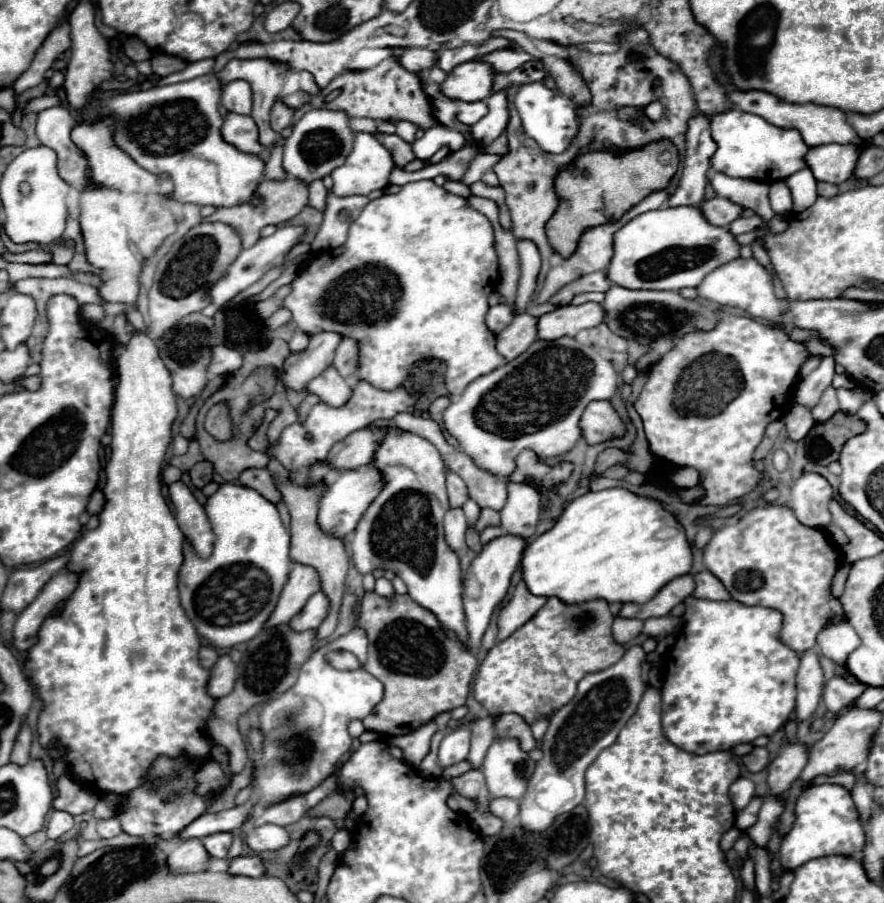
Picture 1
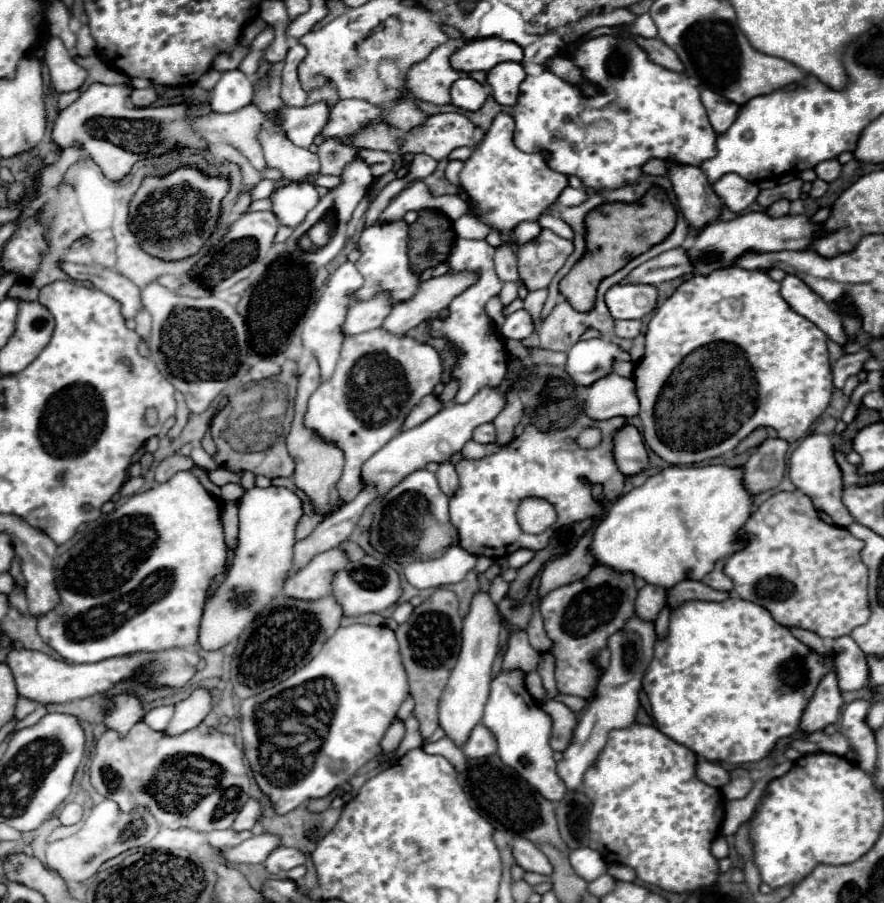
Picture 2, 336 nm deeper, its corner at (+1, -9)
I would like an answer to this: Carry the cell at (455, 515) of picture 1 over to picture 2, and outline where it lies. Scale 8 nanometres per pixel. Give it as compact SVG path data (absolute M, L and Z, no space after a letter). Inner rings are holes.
M445 461L445 463L439 463L439 471L437 471L437 479L439 479L439 487L441 491L451 497L459 485L457 481L457 473L455 473L455 465L451 461Z

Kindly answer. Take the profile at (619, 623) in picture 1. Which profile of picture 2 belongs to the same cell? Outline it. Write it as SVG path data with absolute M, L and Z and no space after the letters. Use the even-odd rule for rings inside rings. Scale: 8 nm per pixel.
M645 585L635 601L635 613L641 619L649 619L655 621L657 613L665 607L667 603L667 589L655 587L655 585Z

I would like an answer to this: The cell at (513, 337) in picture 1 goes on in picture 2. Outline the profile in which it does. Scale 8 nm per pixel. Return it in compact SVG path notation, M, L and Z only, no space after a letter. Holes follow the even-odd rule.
M537 289L537 291L531 291L525 299L525 309L531 313L533 321L539 323L539 315L541 315L541 309L543 309L543 303L547 299L547 289Z

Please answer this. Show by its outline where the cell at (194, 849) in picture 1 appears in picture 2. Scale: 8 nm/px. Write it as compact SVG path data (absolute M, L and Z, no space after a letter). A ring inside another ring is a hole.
M261 833L253 835L251 839L243 841L237 847L231 849L221 849L225 855L225 863L235 865L235 863L263 863L273 849L279 847L279 837L273 833Z

